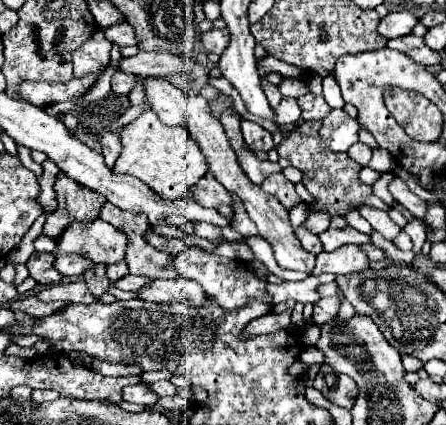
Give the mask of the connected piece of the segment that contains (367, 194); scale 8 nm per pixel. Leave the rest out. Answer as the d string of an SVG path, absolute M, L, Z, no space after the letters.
M320 121L302 123L302 127L292 131L278 147L280 157L290 159L290 163L304 173L302 183L306 185L308 193L314 197L314 203L310 207L316 213L328 213L328 217L334 217L334 215L346 217L350 211L358 211L362 205L390 211L390 205L378 199L370 185L360 183L358 173L362 167L356 161L352 161L346 153L334 153L326 149L318 139L318 129L320 129Z

